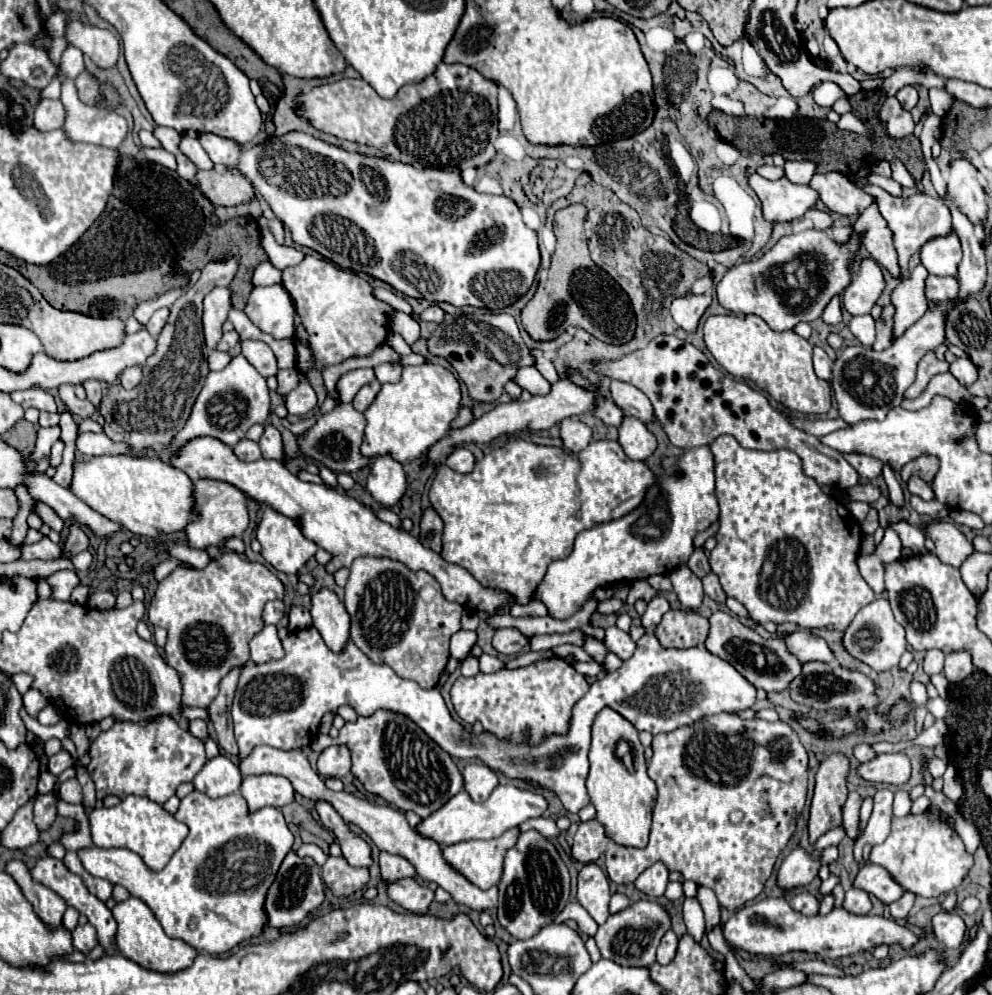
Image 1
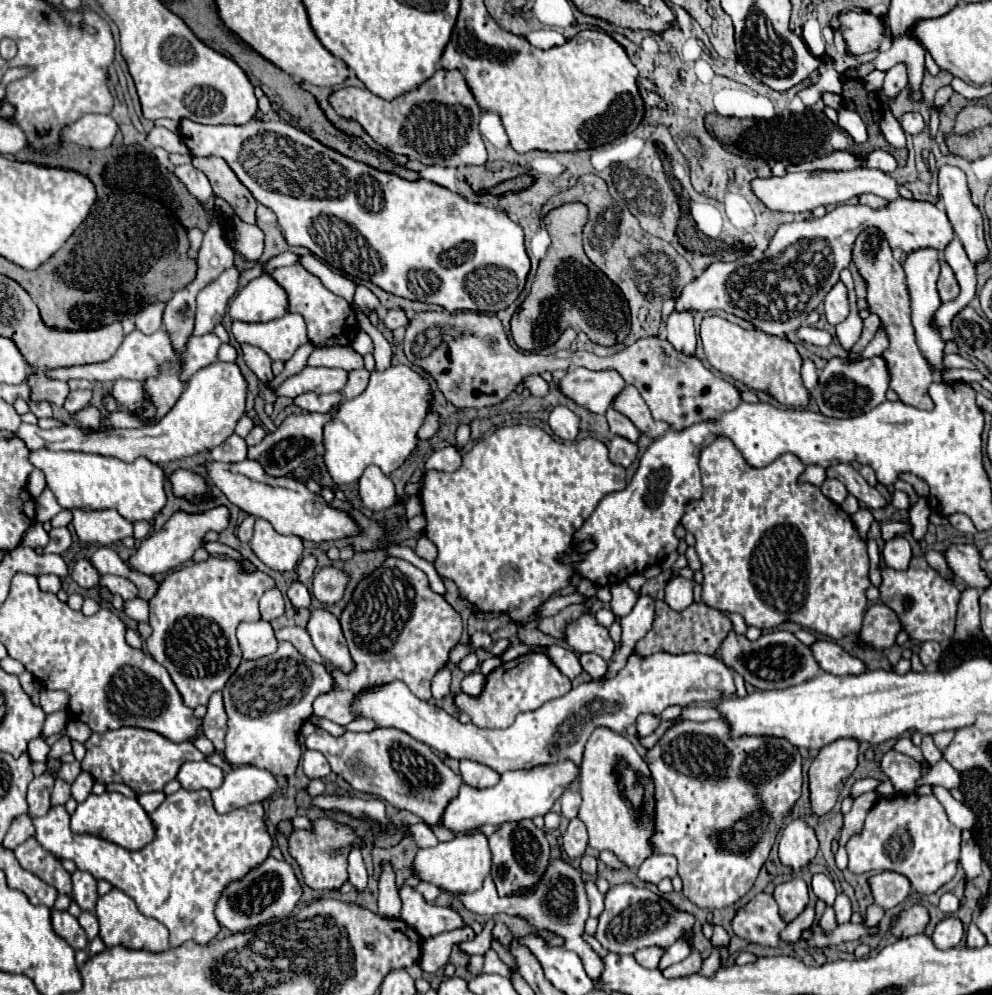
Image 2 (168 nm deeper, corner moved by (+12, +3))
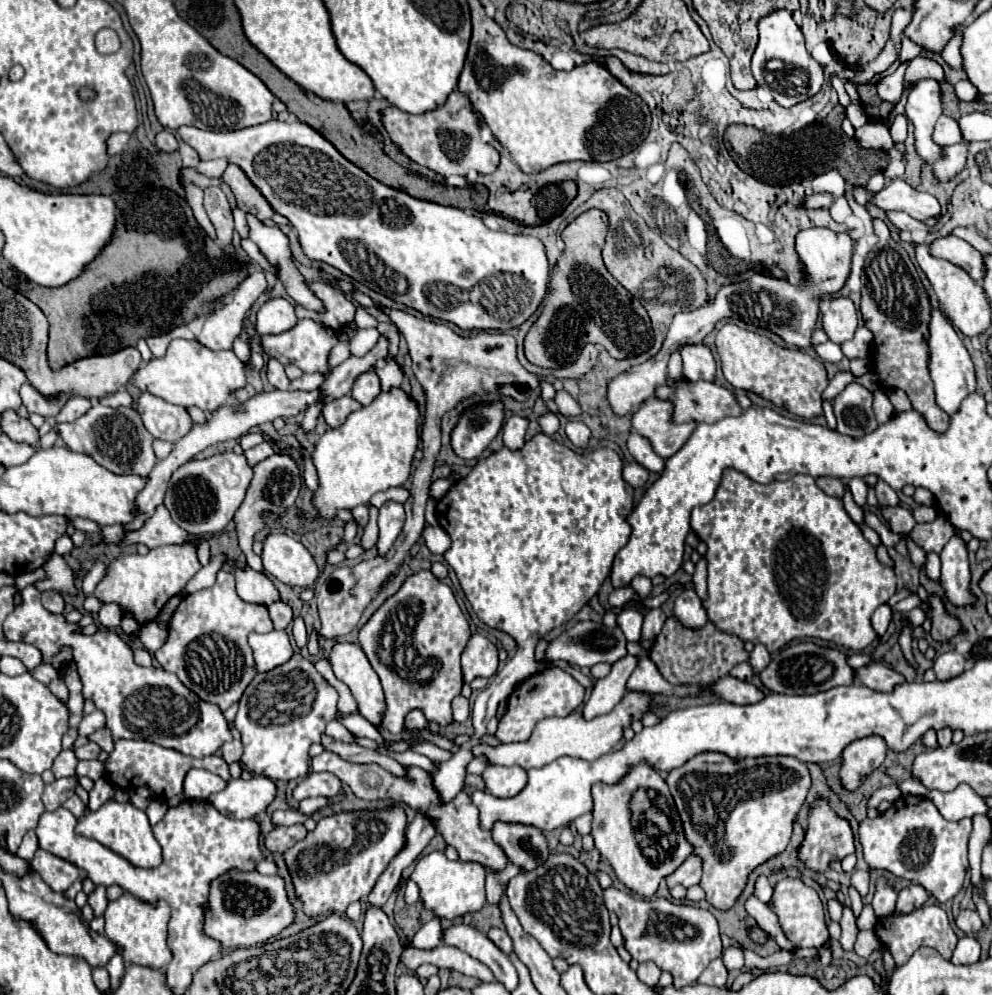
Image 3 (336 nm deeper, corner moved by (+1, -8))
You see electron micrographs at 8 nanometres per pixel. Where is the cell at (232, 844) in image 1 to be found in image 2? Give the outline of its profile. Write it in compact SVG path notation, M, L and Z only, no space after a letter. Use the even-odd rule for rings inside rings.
M178 789L166 795L150 819L156 825L156 839L140 851L126 851L94 835L72 833L64 807L52 807L44 817L36 817L34 827L36 839L46 851L62 859L72 859L80 871L88 871L96 879L112 883L132 897L146 917L164 923L170 931L170 947L178 947L184 941L206 945L222 929L214 915L220 893L224 893L232 881L240 881L262 865L270 855L274 839L264 823L264 807L262 803L254 803L218 815L210 791ZM182 917L190 919L188 927L180 925Z

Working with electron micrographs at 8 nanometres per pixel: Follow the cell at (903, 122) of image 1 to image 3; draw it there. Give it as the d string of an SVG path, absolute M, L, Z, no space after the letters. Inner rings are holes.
M941 116L937 120L937 126L935 126L935 132L933 132L933 140L937 144L955 144L955 142L961 142L963 140L963 134L961 134L961 128L957 124L957 120L949 118L949 116Z

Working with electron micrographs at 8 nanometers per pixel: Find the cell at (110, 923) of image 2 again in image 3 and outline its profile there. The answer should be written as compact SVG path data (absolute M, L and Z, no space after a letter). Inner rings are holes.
M125 892L119 900L109 902L105 910L105 934L111 942L121 948L123 960L139 966L147 966L153 970L163 970L171 962L171 950L167 948L167 922L169 922L169 906L159 900L155 906L135 898Z

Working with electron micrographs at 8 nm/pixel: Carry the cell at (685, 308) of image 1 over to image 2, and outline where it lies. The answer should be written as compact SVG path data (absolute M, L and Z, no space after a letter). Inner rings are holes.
M672 311L670 317L666 319L666 331L668 331L668 341L678 351L694 355L696 333L694 333L694 323L692 323L692 311L684 311L684 313Z

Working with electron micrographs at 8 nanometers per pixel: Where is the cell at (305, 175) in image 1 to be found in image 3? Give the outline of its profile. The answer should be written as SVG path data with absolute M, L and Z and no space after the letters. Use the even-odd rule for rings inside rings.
M273 118L267 124L233 132L205 132L195 126L183 126L177 134L201 156L201 160L227 156L229 162L237 164L267 198L273 210L283 214L295 226L303 252L311 260L331 264L363 286L425 316L453 322L461 330L505 332L521 326L533 316L547 292L549 264L545 246L539 238L493 232L473 212L417 200L401 190L393 190L351 164L309 124L299 120L281 122ZM405 210L409 214L407 218L401 218L401 212Z

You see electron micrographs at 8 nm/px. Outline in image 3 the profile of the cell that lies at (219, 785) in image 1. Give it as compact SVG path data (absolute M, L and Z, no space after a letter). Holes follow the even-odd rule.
M191 768L183 782L183 794L189 800L207 800L213 792L221 792L227 786L223 778L209 770Z

